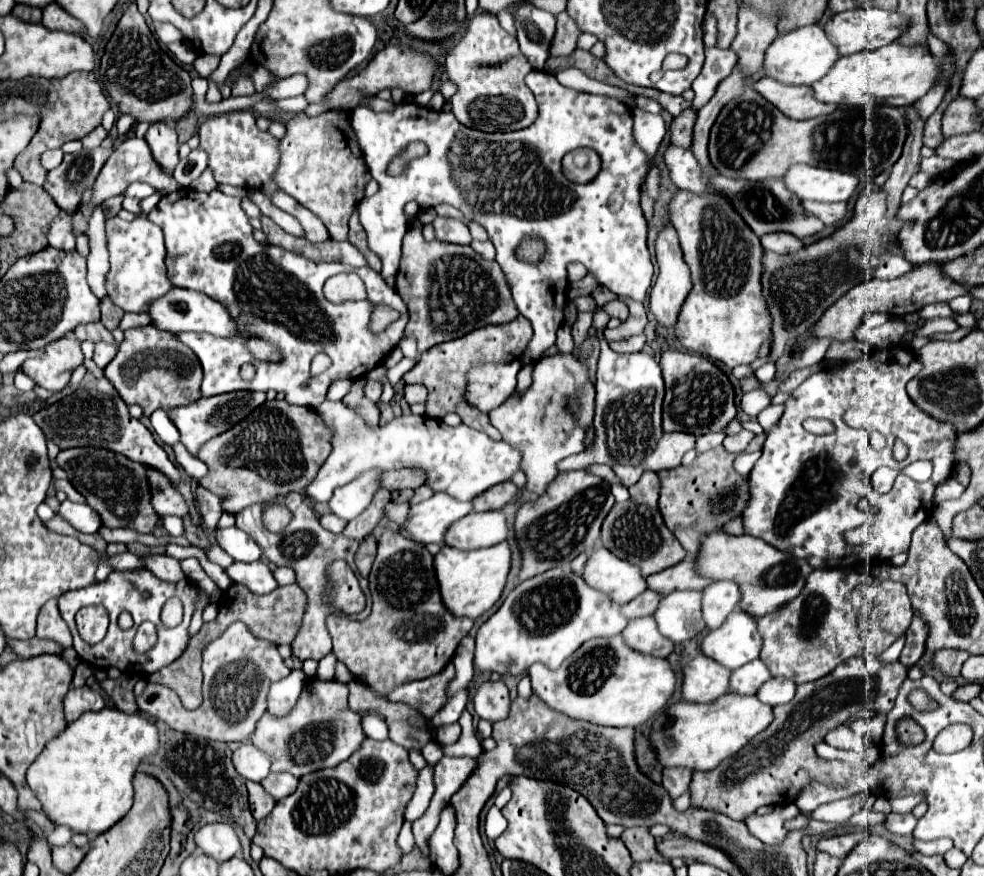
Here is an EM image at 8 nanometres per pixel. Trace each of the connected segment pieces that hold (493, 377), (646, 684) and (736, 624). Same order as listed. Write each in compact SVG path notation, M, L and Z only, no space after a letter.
M511 361L505 365L473 367L473 371L469 373L467 401L477 405L485 413L499 407L499 403L503 403L507 395L515 391L519 369L519 361Z
M621 635L583 643L569 659L565 659L565 663L557 671L549 671L545 665L535 663L529 669L529 677L531 677L533 693L541 701L545 701L547 707L571 719L581 719L605 727L637 727L645 723L649 717L653 717L657 711L661 711L667 705L667 701L675 691L675 673L671 671L667 659L657 659L631 651L629 647L625 647Z
M733 611L725 623L709 631L701 641L701 653L729 671L753 661L761 651L761 635L755 619L743 611Z

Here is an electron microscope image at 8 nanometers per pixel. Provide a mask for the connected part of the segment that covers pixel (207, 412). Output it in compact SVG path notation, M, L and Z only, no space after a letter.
M235 391L235 393L223 393L213 397L201 397L197 403L185 405L185 407L173 407L167 411L173 425L179 429L181 443L187 447L191 455L195 455L207 439L213 435L221 435L221 431L227 431L237 421L241 421L245 415L249 415L255 407L265 403L265 393L251 393L251 391Z

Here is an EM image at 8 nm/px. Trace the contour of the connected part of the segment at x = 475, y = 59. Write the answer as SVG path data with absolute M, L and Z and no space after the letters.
M477 13L467 33L447 55L447 75L459 89L451 97L453 115L467 127L495 133L517 131L529 127L537 117L537 103L531 89L525 85L525 75L531 71L521 57L519 43L499 25L491 13Z

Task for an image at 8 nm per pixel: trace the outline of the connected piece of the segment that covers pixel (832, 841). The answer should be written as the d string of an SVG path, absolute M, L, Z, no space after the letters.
M855 831L855 833L845 833L845 835L837 835L837 837L825 837L817 843L817 851L835 855L839 859L843 859L849 851L853 851L853 847L865 837L865 831Z

